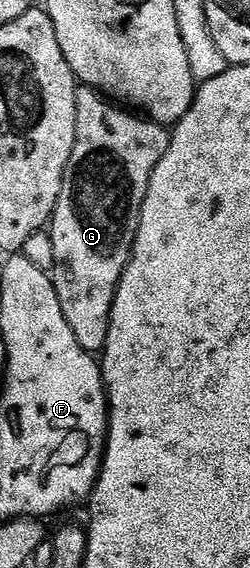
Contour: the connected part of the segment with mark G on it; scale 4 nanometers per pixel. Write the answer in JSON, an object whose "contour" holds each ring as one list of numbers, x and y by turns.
{"contour":[[81,86,77,90,76,140,70,153,70,161,66,165,62,193,50,220,56,262,50,274,58,293,58,302,62,304,66,325,70,325,78,345,82,345,86,352,100,353,104,350,116,289,120,284,124,266,132,255,132,240,136,234,140,206,148,188,148,181,168,148,169,138,170,131,167,126,154,123,147,117,141,117,109,101,91,87]]}

